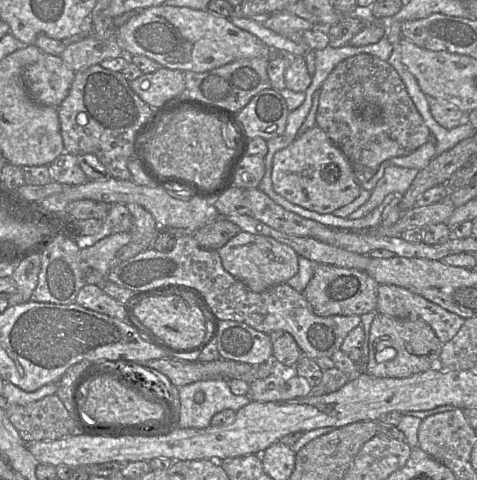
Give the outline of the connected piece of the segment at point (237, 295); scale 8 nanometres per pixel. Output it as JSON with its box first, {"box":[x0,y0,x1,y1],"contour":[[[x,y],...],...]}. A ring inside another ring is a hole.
{"box":[108,233,361,358],"contour":[[[180,233],[171,251],[160,252],[150,247],[114,267],[108,281],[134,291],[165,284],[184,284],[197,288],[220,321],[238,321],[266,334],[285,331],[293,336],[303,353],[311,358],[331,357],[341,349],[348,333],[361,325],[358,315],[316,315],[302,293],[291,286],[279,284],[263,292],[250,290],[228,273],[222,265],[218,250],[201,247],[193,233]]]}

